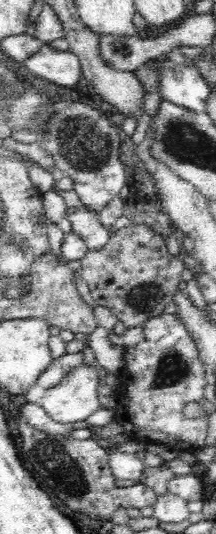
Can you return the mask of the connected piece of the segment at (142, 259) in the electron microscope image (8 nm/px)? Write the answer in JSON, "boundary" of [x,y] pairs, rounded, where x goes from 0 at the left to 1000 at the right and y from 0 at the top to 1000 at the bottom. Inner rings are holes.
{"boundary":[[[606,418],[537,434],[509,434],[505,453],[463,470],[412,468],[384,485],[370,485],[366,519],[412,537],[407,554],[421,573],[481,573],[509,579],[546,599],[593,614],[630,612],[699,594],[759,584],[759,575],[801,560],[838,526],[852,493],[824,483],[782,478],[769,453],[713,427],[676,419]]]}

